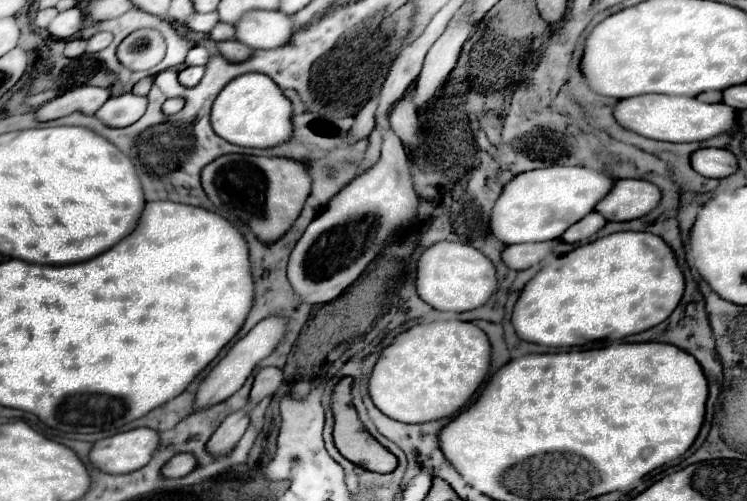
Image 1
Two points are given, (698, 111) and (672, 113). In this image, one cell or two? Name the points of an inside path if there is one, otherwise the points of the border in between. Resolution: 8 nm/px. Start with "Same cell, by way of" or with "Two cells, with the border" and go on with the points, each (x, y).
Same cell, by way of (680, 115)

